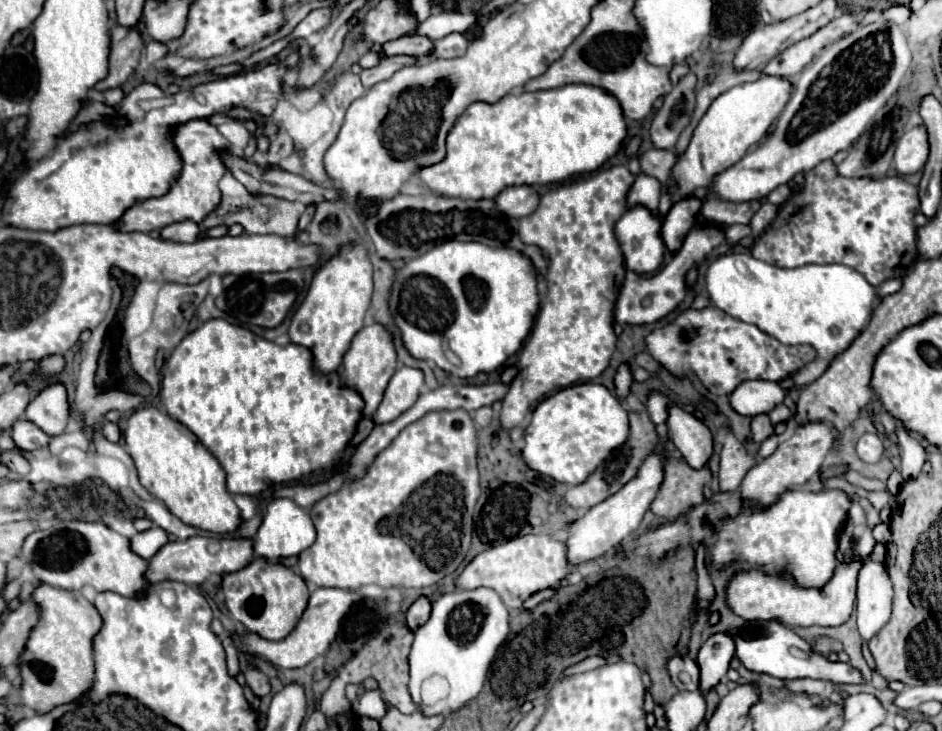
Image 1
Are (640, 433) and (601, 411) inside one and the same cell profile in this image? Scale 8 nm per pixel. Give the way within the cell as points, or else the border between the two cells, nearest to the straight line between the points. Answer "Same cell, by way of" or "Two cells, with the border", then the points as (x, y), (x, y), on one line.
Two cells, with the border (577, 484), (585, 482), (616, 449), (619, 449), (627, 441), (630, 430), (628, 411)

